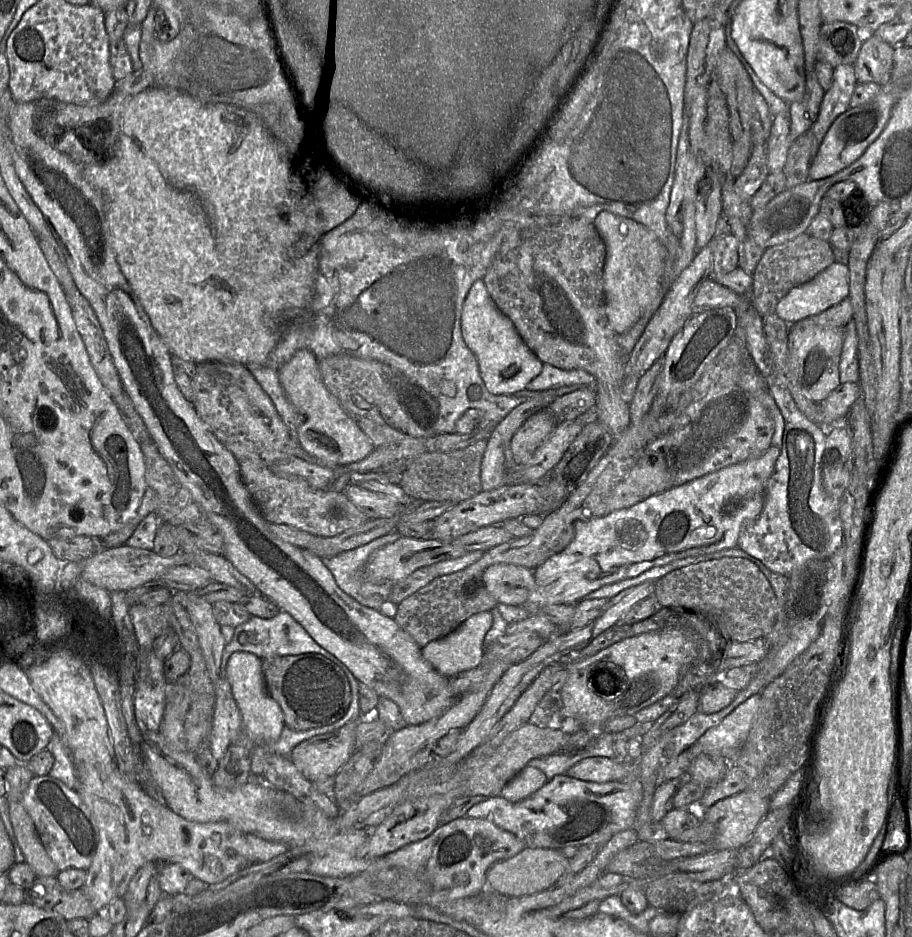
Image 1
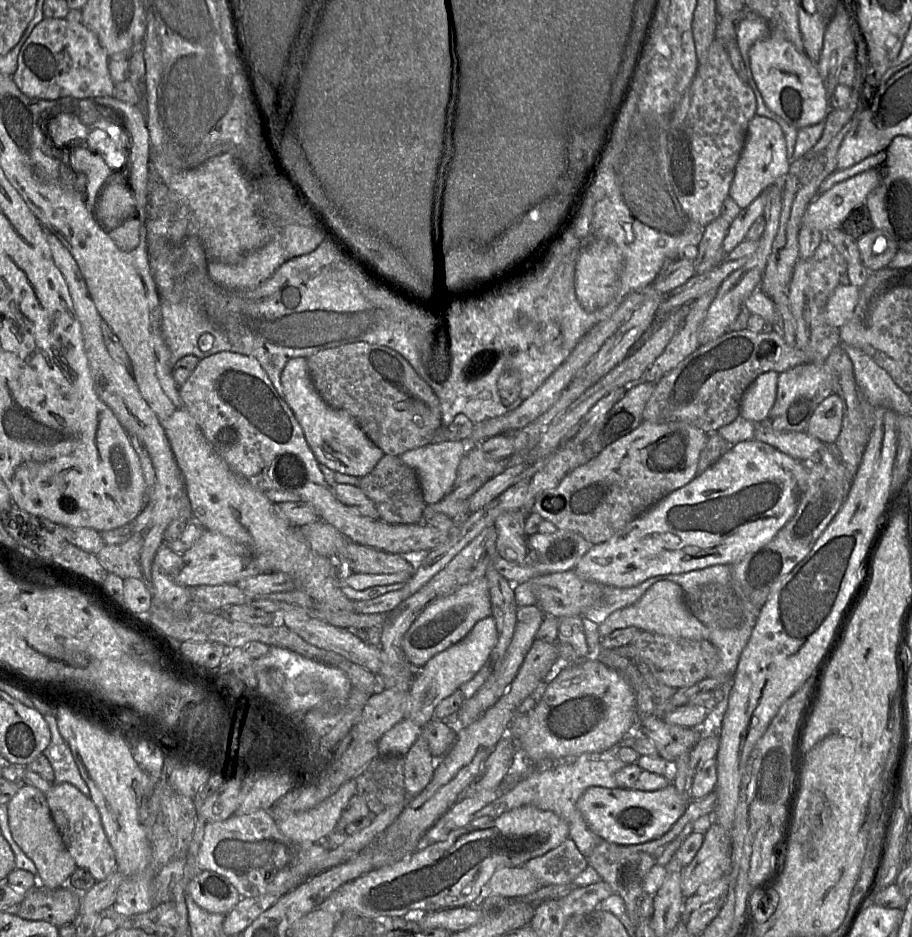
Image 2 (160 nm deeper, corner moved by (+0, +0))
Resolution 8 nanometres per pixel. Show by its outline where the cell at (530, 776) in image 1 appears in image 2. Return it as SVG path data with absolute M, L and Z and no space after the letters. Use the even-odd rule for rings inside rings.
M531 805L517 807L491 820L487 826L457 829L443 841L418 848L397 862L373 869L346 882L337 888L320 908L335 912L338 916L351 911L372 921L403 916L405 919L411 919L427 911L471 906L486 895L488 882L496 870L525 865L531 859L543 856L558 847L568 837L567 823L554 812Z

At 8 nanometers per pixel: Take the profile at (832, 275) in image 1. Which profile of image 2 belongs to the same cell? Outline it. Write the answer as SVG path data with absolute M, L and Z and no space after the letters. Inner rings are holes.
M840 284L830 295L825 308L825 323L841 328L849 322L859 298L859 288L853 284Z

